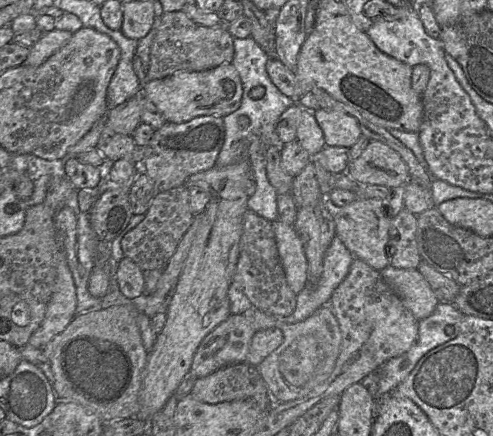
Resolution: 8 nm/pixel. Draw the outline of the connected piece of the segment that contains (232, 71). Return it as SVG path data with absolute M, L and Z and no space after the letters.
M224 63L204 71L178 71L162 79L151 80L142 86L141 94L158 108L167 123L183 123L205 115L223 118L236 111L241 104L243 86L234 65L232 63Z

